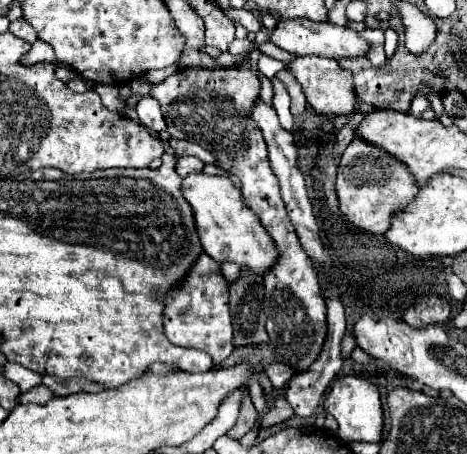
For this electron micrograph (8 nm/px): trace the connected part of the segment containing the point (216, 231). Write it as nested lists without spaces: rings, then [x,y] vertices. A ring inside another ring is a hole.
[[[193,173],[183,179],[181,189],[193,209],[201,245],[205,253],[211,255],[217,263],[237,263],[257,275],[265,275],[277,263],[279,251],[275,247],[275,241],[271,241],[271,235],[261,225],[259,217],[243,203],[241,193],[229,179]]]

